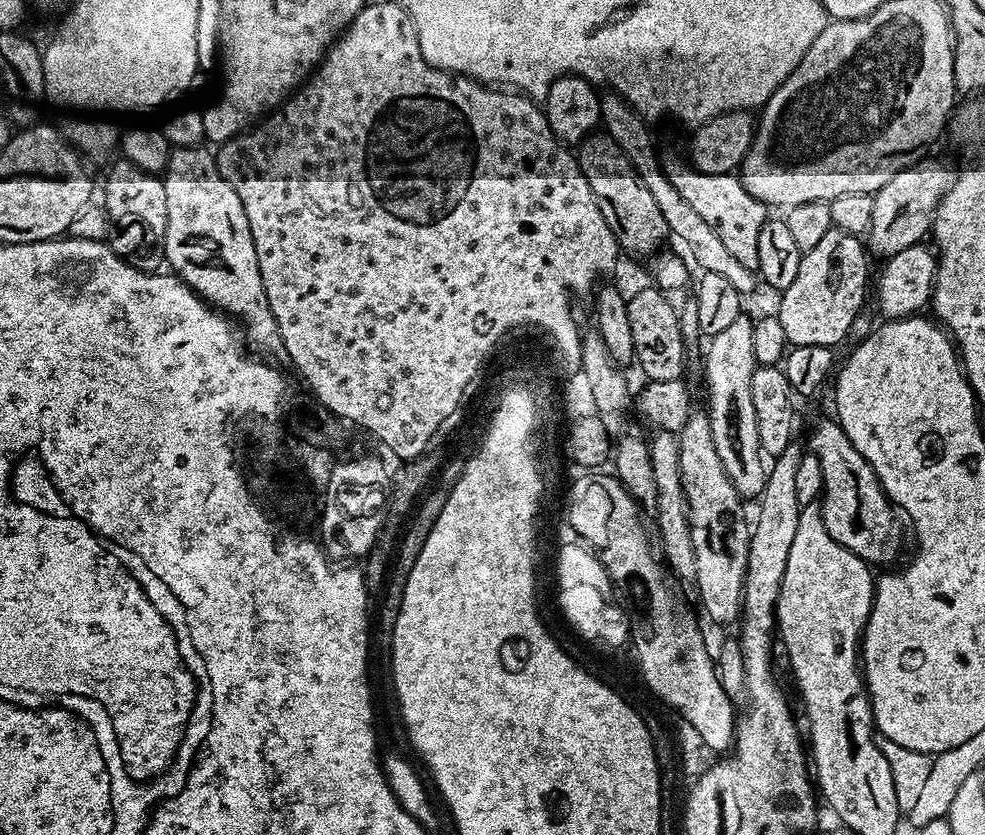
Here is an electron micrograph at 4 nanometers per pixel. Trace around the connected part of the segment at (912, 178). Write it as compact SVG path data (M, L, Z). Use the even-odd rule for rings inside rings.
M931 158L894 174L894 178L890 178L890 182L886 182L886 186L872 196L872 213L866 233L867 251L873 257L887 258L898 254L898 250L921 243L929 235L936 206L952 185L953 179L953 169Z

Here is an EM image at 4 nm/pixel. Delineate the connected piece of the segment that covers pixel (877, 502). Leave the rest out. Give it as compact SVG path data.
M832 418L813 426L806 448L818 458L818 466L822 466L824 491L818 503L826 534L830 534L838 546L846 546L846 550L858 554L869 566L890 563L900 548L897 513L866 458L854 450L854 442L846 438L839 423Z

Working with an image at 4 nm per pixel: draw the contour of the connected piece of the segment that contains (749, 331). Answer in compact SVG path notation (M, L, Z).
M748 314L734 318L734 323L726 326L722 334L707 341L708 349L704 352L704 380L708 383L706 413L714 449L730 482L744 498L759 497L764 490L766 475L766 464L763 464L765 461L758 442L758 422L754 422L754 406L750 402L750 378L758 367L754 358L753 323L753 317Z

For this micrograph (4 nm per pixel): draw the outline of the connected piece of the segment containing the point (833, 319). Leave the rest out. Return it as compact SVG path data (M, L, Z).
M832 227L814 250L803 253L794 282L779 293L778 315L782 330L786 332L792 346L836 346L843 336L852 331L852 324L861 315L864 304L864 291L869 291L869 253L861 237L851 236Z

